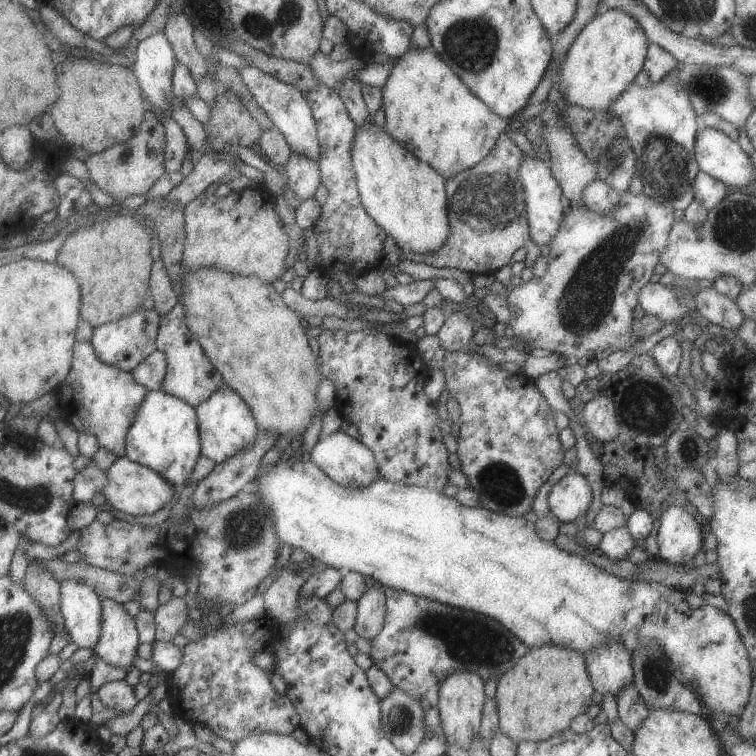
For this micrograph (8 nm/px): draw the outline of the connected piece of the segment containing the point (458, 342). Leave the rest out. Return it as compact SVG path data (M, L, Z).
M448 312L441 328L436 333L438 344L444 352L459 351L461 346L469 345L476 324L465 314Z

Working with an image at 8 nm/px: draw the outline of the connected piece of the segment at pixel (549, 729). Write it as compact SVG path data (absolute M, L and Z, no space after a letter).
M542 643L529 652L497 680L496 710L498 727L516 744L538 742L567 729L579 714L592 704L593 686L589 679L584 656L572 649Z

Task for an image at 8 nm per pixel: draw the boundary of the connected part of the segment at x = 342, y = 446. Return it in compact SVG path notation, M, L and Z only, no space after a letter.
M340 430L333 434L327 434L327 436L319 436L313 446L313 450L311 450L309 459L328 478L331 478L331 480L343 487L366 486L379 478L371 450L368 450L361 442L350 438Z

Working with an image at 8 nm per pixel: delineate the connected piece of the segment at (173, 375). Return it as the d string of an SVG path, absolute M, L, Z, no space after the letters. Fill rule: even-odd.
M180 302L175 304L159 320L155 345L156 350L162 351L166 357L166 374L161 389L195 408L215 390L218 390L219 386L222 386L223 380L189 333L185 318L186 311L182 304Z

